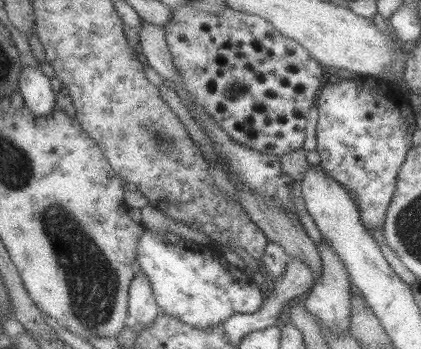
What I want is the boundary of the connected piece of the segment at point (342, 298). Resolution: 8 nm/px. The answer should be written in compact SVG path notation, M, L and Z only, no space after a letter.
M321 236L321 241L315 242L319 257L321 257L321 276L314 281L310 288L309 296L305 300L304 307L309 314L313 315L319 324L327 327L333 333L349 332L349 302L351 278L345 270L343 262L335 254L335 250L329 246L327 240Z

